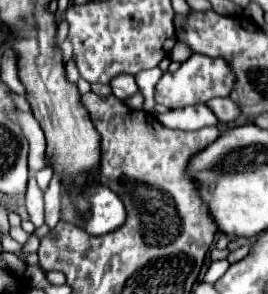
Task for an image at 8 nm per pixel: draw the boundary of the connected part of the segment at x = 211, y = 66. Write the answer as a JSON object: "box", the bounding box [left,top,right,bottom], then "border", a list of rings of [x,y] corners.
{"box":[155,54,235,108],"border":[[[193,54],[189,60],[181,64],[177,72],[165,72],[155,86],[155,102],[167,108],[183,108],[201,102],[209,102],[217,96],[229,96],[233,88],[235,76],[231,76],[231,68],[223,58],[209,58],[203,54]]]}

